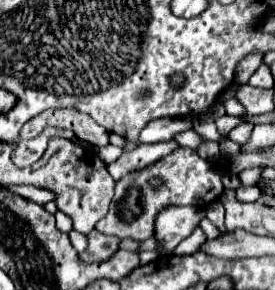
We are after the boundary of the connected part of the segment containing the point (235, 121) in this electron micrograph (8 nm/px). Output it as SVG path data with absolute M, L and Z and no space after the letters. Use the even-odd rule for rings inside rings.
M224 114L224 116L218 116L218 118L216 118L218 132L220 132L220 134L224 134L224 136L228 136L228 132L230 132L232 128L236 128L238 124L242 124L242 122L246 122L246 120L244 120L244 118L234 118L234 116L228 116L228 114Z

